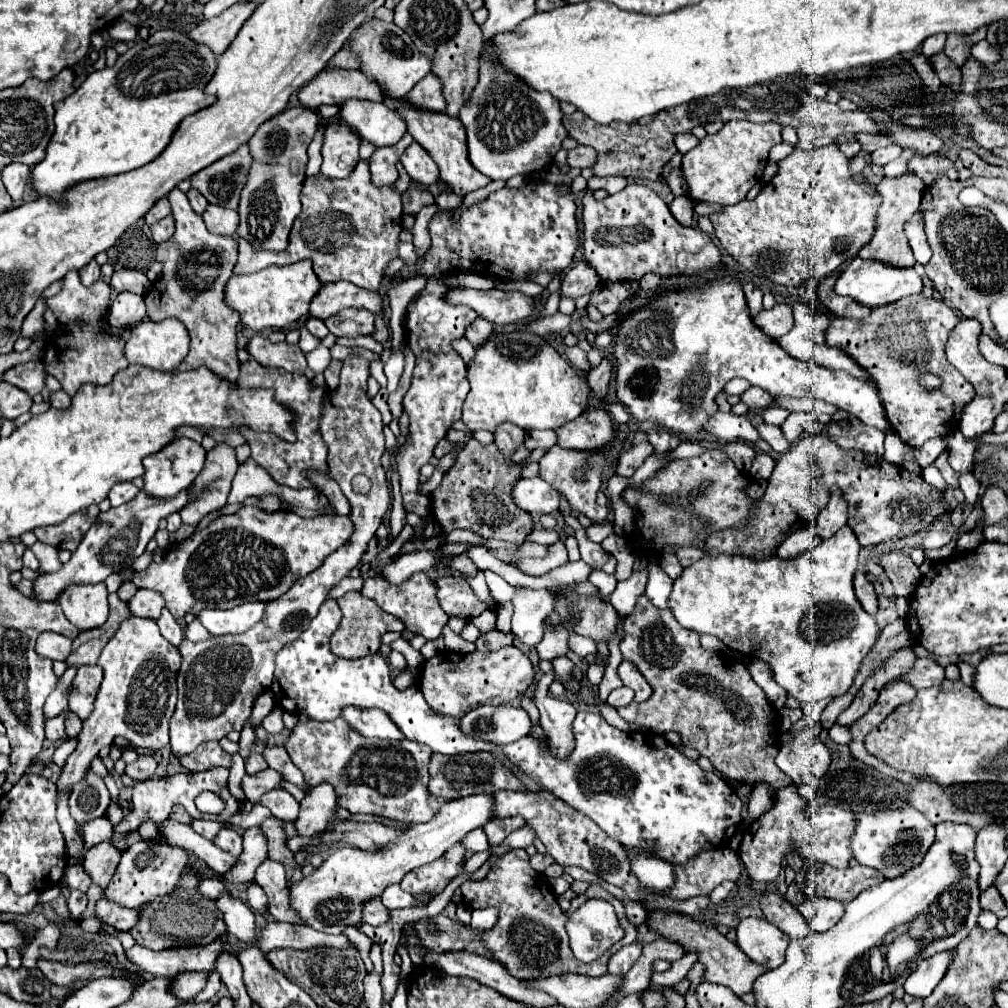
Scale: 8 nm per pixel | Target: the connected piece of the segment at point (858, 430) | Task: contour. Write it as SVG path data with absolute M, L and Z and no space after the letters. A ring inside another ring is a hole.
M838 413L838 415L832 415L828 427L826 427L826 433L830 439L834 439L834 443L842 449L860 449L864 453L872 453L872 455L882 455L884 453L884 433L880 429L874 429L874 427L868 427L864 423L858 423L858 421L852 421L852 427L850 429L838 429L838 421L842 419L844 415Z

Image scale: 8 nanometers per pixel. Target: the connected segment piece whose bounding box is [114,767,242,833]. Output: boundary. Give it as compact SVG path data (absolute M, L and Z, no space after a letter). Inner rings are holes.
M214 767L210 771L202 771L202 773L192 773L192 771L186 771L186 773L178 773L178 775L172 775L172 777L166 777L166 779L148 779L148 781L142 781L142 783L136 783L134 785L134 791L132 791L132 811L122 819L122 823L118 827L114 827L114 831L122 831L122 833L128 833L128 831L136 831L140 827L142 821L146 819L152 819L156 823L160 823L162 819L168 819L170 811L172 811L172 805L184 805L184 809L190 813L192 819L212 819L212 821L218 821L218 823L224 823L228 825L228 819L232 815L236 815L242 807L242 803L238 799L232 797L232 793L228 791L228 769L224 767ZM202 791L216 791L224 801L226 801L226 809L220 813L220 815L206 815L206 813L200 813L194 805L194 799L202 793Z

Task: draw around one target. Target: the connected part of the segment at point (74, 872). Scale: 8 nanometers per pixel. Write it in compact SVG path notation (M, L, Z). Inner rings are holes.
M67 865L62 879L68 883L70 889L77 889L83 893L87 893L91 884L90 877L81 865Z

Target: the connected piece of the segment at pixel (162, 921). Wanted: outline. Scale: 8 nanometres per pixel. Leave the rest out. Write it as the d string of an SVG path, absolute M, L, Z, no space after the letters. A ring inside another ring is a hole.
M186 869L184 879L182 879L182 889L174 889L174 893L170 893L166 897L158 897L156 903L148 903L146 907L142 907L140 921L136 927L130 929L130 935L136 939L138 945L158 951L158 949L180 947L180 945L190 945L190 943L192 945L208 945L208 943L216 941L224 931L226 931L226 925L224 925L222 915L218 913L218 909L214 905L214 899L202 897L198 893L198 879L190 869ZM142 917L156 933L160 933L164 937L144 935L142 933Z

